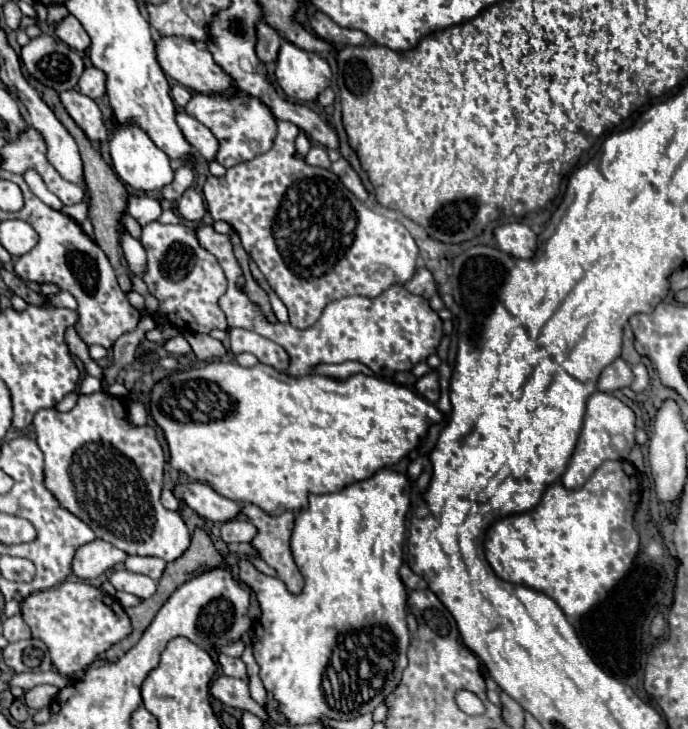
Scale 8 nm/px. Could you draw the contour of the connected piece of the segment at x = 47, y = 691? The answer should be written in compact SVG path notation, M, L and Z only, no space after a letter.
M40 684L40 686L34 686L32 690L28 690L24 694L24 702L28 708L34 708L34 710L40 710L44 706L50 706L52 700L56 698L58 694L58 688L56 686L50 686L50 684Z

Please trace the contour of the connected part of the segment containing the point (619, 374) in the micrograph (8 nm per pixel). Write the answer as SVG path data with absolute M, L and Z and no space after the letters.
M616 358L610 366L606 366L598 378L598 390L602 392L612 392L612 390L618 390L618 388L624 388L624 386L630 386L632 382L632 370L630 366L622 360L622 358Z

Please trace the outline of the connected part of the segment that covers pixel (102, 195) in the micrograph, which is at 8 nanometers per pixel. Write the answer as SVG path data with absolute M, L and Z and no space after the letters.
M28 78L28 82L42 94L42 100L52 108L52 112L56 114L56 118L66 126L66 130L72 134L72 138L76 140L78 148L80 148L80 156L82 156L82 162L84 162L84 186L86 186L86 194L88 194L88 218L94 226L94 240L96 244L108 254L114 270L116 270L116 276L118 276L118 284L124 292L128 292L132 288L132 282L130 282L130 276L128 276L128 264L126 264L126 258L122 254L122 248L120 248L120 236L118 232L122 230L122 224L120 224L120 214L126 210L126 198L128 198L128 192L124 188L124 184L120 182L120 178L116 176L116 172L104 162L104 158L100 156L100 152L92 146L92 142L88 140L88 136L76 126L76 122L70 118L70 114L66 112L66 108L62 106L60 98L58 98L58 92L36 82L36 78Z

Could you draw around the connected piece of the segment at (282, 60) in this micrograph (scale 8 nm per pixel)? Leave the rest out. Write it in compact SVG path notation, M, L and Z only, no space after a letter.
M284 42L276 60L276 82L282 92L300 102L312 102L330 82L330 66L320 54L304 52Z

